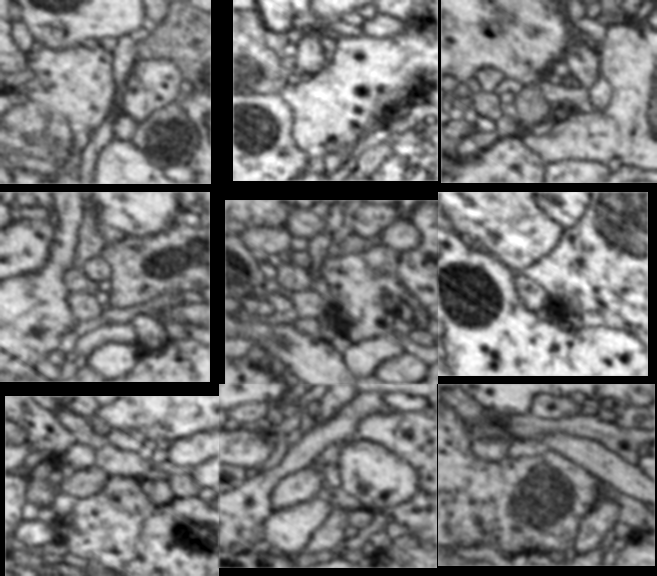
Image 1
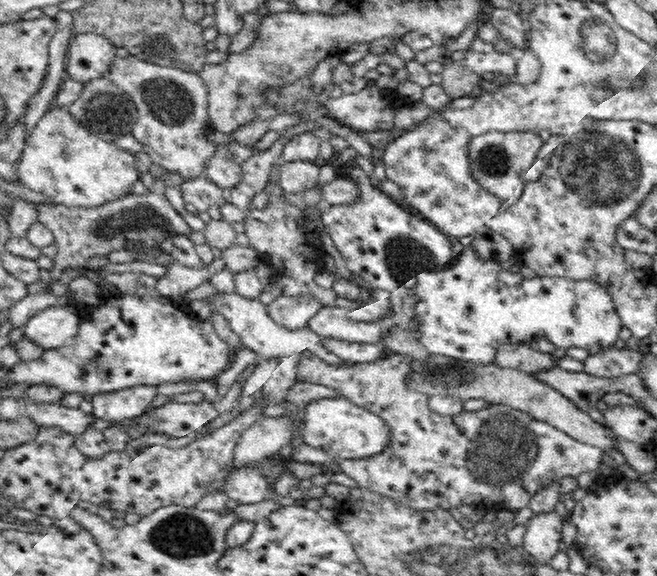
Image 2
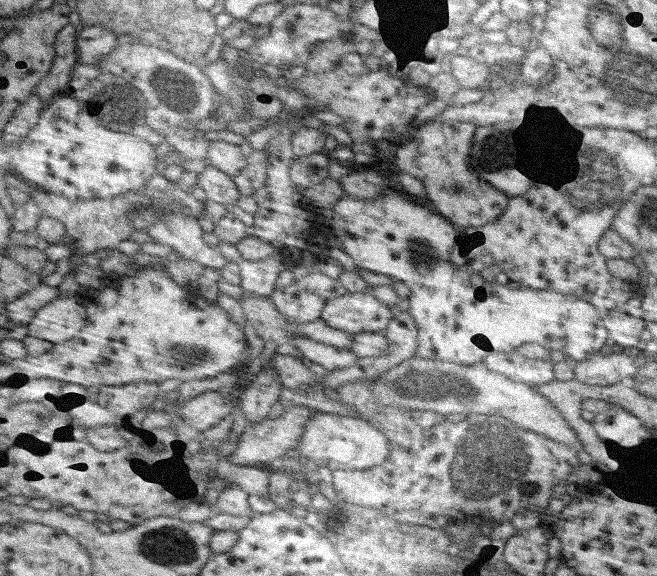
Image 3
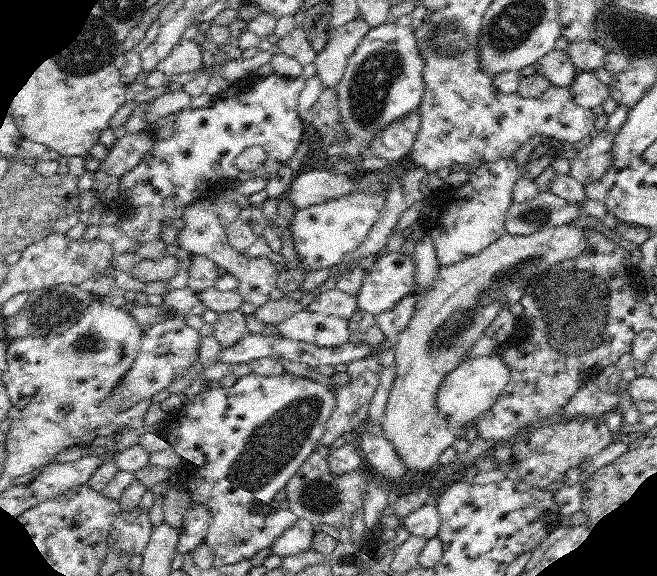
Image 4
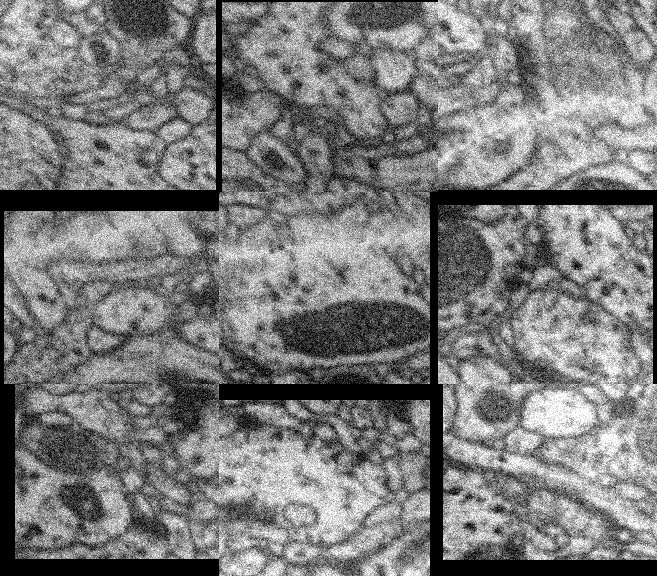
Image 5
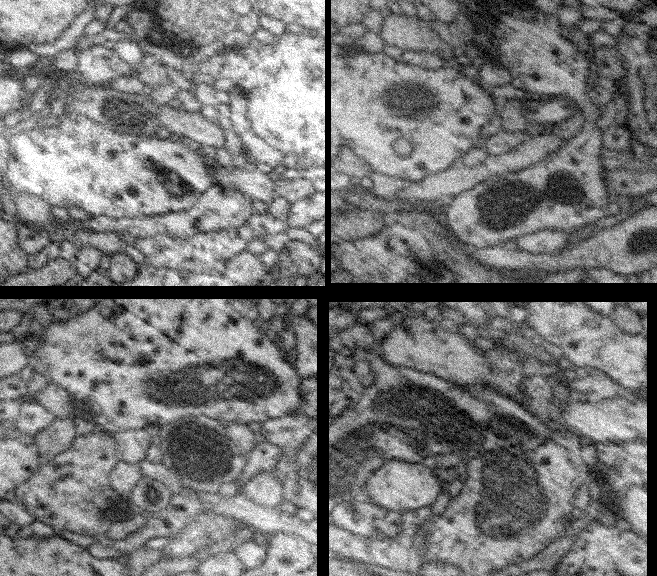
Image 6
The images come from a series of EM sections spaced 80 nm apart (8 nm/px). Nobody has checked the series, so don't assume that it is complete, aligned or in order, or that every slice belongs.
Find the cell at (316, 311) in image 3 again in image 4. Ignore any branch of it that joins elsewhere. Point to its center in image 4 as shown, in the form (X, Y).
(306, 324)

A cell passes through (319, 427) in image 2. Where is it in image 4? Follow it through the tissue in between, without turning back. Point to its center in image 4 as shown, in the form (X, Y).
(468, 391)

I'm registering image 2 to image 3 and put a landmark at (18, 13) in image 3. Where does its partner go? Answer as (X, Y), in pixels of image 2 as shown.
(6, 22)

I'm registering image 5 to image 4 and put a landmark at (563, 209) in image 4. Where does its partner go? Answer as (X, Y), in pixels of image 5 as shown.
(302, 176)

